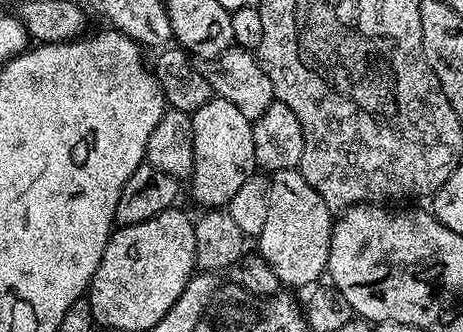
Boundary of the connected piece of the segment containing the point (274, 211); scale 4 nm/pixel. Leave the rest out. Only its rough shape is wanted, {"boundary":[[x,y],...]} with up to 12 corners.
{"boundary":[[297,168],[269,177],[256,238],[279,285],[323,279],[332,210]]}

